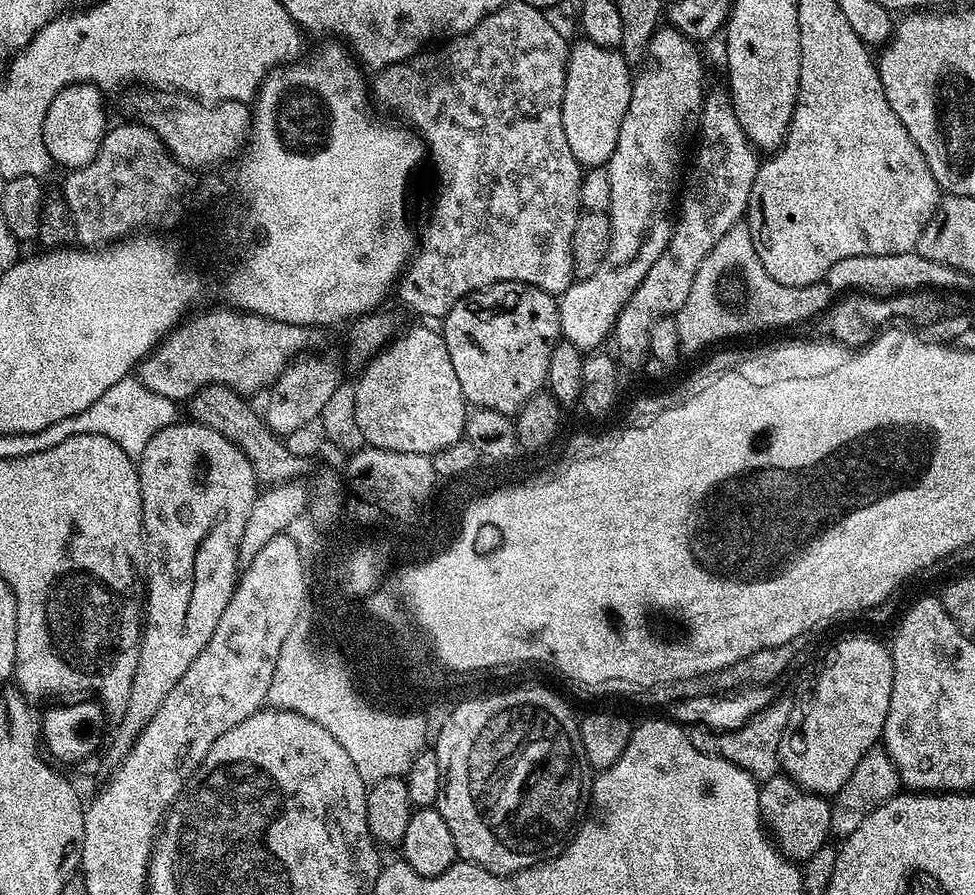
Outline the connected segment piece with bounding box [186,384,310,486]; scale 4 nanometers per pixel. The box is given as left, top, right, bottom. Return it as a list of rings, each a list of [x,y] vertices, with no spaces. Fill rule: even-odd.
[[[211,384],[200,388],[187,401],[186,407],[193,421],[205,424],[218,434],[222,434],[230,442],[234,442],[246,454],[246,458],[254,466],[254,474],[261,485],[271,486],[281,481],[295,481],[303,477],[309,461],[302,457],[296,457],[287,449],[285,441],[267,428],[257,409],[252,409],[247,404],[245,397],[233,388],[227,388],[221,384]]]

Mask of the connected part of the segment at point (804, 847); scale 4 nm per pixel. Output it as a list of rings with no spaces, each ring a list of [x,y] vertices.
[[[799,786],[791,790],[793,792],[761,791],[760,815],[764,817],[772,839],[785,857],[793,862],[803,862],[818,854],[818,850],[829,843],[832,836],[832,805],[825,797],[818,796],[815,792],[805,792]]]

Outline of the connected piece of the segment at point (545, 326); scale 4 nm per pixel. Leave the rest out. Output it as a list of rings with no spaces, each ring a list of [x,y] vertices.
[[[498,282],[485,288],[479,288],[477,292],[466,294],[458,302],[454,302],[452,309],[442,317],[442,324],[444,324],[442,335],[446,342],[446,350],[450,350],[450,362],[454,362],[454,374],[458,374],[458,386],[462,386],[464,399],[468,401],[472,408],[489,408],[490,410],[515,414],[519,412],[520,407],[530,397],[536,395],[537,392],[545,387],[552,347],[556,345],[557,340],[561,339],[562,336],[560,331],[560,305],[553,293],[541,288],[535,288],[529,284],[523,284],[522,282]]]

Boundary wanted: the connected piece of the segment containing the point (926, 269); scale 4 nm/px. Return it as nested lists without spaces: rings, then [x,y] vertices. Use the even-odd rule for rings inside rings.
[[[918,250],[902,254],[842,258],[842,262],[835,264],[823,279],[836,294],[865,293],[877,297],[892,297],[920,289],[952,290],[957,287],[956,280],[958,273],[953,268],[930,262],[930,258]]]

